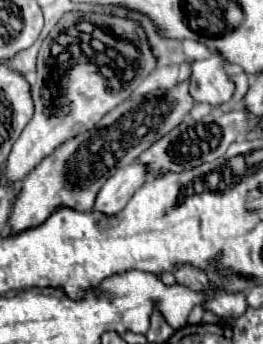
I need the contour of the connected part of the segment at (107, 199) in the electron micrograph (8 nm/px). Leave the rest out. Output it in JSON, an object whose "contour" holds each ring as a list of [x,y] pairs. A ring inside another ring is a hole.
{"contour":[[[138,162],[120,168],[108,182],[102,186],[102,190],[96,196],[94,212],[106,212],[106,216],[118,214],[130,200],[130,196],[144,184],[146,180],[146,168]]]}

